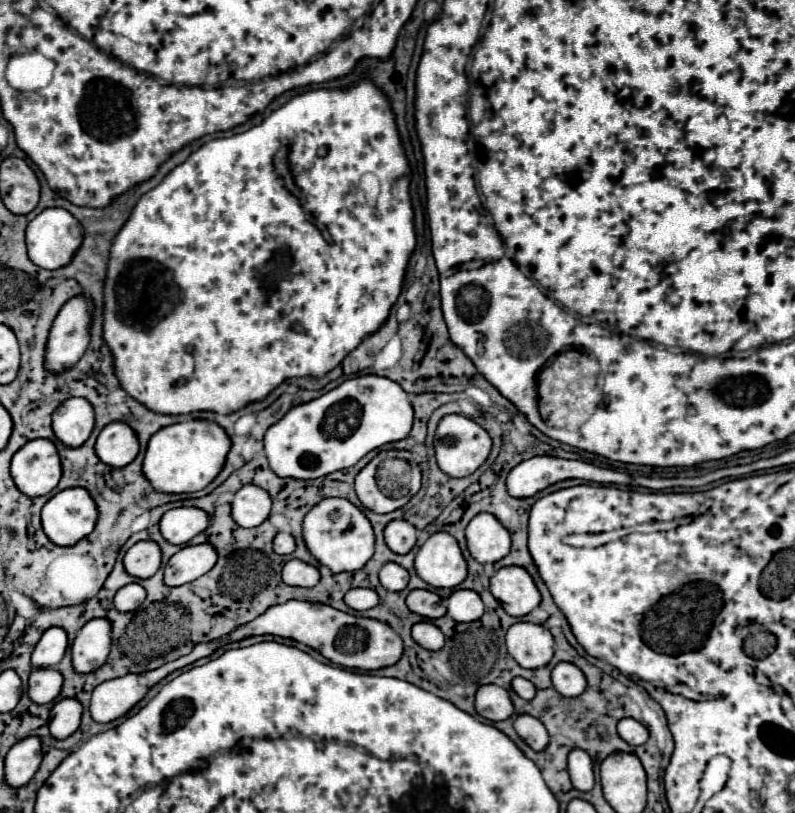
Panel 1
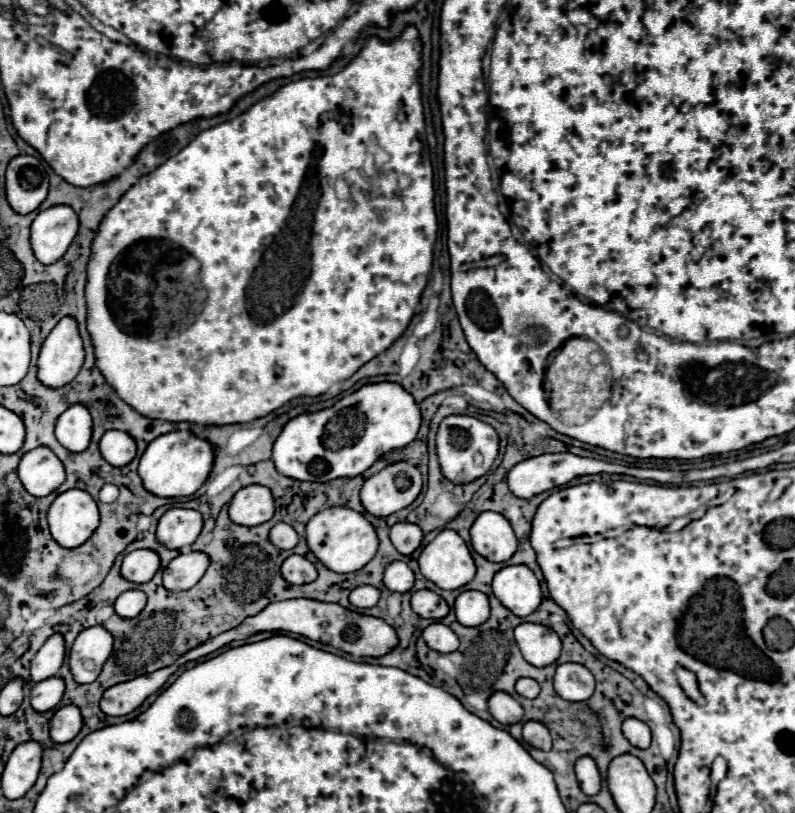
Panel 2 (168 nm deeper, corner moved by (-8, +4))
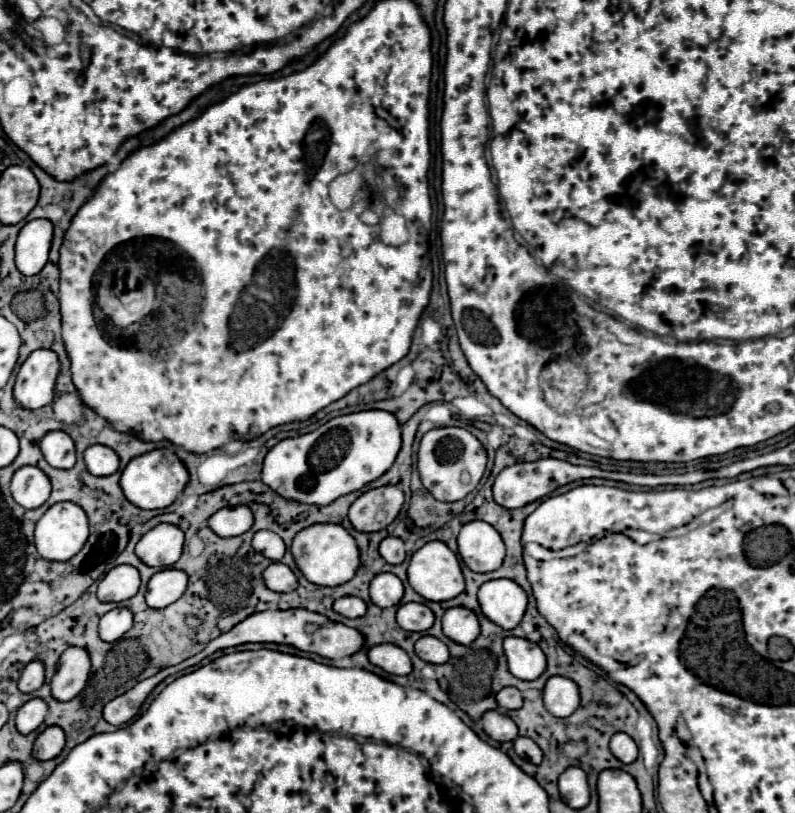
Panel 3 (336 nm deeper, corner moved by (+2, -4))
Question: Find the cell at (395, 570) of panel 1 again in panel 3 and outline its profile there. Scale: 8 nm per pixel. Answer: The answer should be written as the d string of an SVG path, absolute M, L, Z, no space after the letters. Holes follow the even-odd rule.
M382 572L382 574L374 576L374 580L370 584L370 598L376 606L380 606L380 608L396 606L396 604L400 604L402 596L404 596L404 586L396 574Z

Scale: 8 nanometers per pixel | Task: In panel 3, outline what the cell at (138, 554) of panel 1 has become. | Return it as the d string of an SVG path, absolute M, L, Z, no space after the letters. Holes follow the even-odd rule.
M130 564L114 566L98 584L98 600L124 602L140 588L140 572Z

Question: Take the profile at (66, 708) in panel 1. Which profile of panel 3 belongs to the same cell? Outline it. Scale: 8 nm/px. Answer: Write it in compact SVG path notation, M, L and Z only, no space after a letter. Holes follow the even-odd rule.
M46 728L38 734L38 738L34 742L32 756L36 760L56 758L62 752L64 742L66 742L66 736L64 736L64 732L60 732L60 728Z

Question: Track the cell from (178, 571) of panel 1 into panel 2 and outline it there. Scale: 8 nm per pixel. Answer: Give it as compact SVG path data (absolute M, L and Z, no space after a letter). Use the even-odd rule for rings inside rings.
M180 552L162 574L162 584L170 592L190 590L210 566L210 558L204 552Z

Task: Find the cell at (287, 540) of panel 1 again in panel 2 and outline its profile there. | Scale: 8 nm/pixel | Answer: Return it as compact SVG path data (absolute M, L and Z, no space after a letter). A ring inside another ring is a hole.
M280 522L270 530L270 542L280 550L292 550L298 544L298 534L292 526Z

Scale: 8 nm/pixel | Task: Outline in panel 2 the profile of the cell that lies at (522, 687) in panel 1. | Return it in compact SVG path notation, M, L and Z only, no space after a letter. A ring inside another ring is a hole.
M520 678L516 682L516 692L520 696L526 696L526 698L536 698L540 694L540 686L536 684L536 680L530 680L530 678Z

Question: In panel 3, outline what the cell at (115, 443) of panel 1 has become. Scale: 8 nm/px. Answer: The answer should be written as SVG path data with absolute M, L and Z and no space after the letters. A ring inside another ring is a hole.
M102 444L90 446L84 452L84 460L86 460L88 472L94 476L110 476L120 466L120 458L116 456L116 452L112 452L112 448L102 446Z

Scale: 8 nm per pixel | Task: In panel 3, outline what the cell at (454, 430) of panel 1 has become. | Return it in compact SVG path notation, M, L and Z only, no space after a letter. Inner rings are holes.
M434 428L424 434L418 450L418 472L424 488L442 502L456 502L470 494L486 468L486 450L482 442L464 428Z

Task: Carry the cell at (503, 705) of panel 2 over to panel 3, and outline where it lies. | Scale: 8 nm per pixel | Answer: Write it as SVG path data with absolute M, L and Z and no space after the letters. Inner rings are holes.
M488 710L482 716L482 726L484 726L484 732L496 742L514 740L518 736L518 726L514 724L514 720L498 710Z

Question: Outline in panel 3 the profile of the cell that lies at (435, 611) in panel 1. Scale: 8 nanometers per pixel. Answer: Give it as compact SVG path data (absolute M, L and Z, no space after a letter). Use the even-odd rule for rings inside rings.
M408 602L398 608L396 622L408 632L424 632L434 624L434 612L426 604Z

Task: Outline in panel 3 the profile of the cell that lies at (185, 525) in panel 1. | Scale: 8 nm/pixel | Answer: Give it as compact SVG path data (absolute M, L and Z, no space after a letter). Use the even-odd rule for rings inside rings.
M158 524L140 538L140 542L136 544L136 554L148 566L166 568L180 558L182 544L184 532L178 526Z

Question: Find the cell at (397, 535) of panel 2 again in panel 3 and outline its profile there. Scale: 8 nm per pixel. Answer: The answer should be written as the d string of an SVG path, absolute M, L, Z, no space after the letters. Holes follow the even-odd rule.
M386 536L380 542L380 556L388 562L388 564L400 564L406 558L406 550L404 550L404 542L398 536Z

